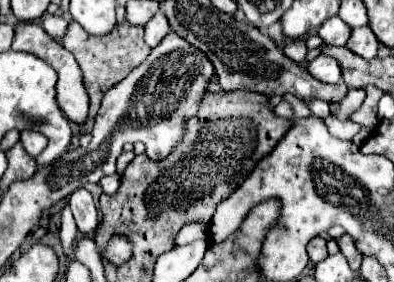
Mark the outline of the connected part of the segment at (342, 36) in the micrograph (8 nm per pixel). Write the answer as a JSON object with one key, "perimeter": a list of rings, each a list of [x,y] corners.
{"perimeter":[[[339,16],[325,20],[319,28],[319,36],[323,38],[323,42],[331,46],[345,46],[345,42],[349,40],[349,34],[351,34],[351,28]]]}

